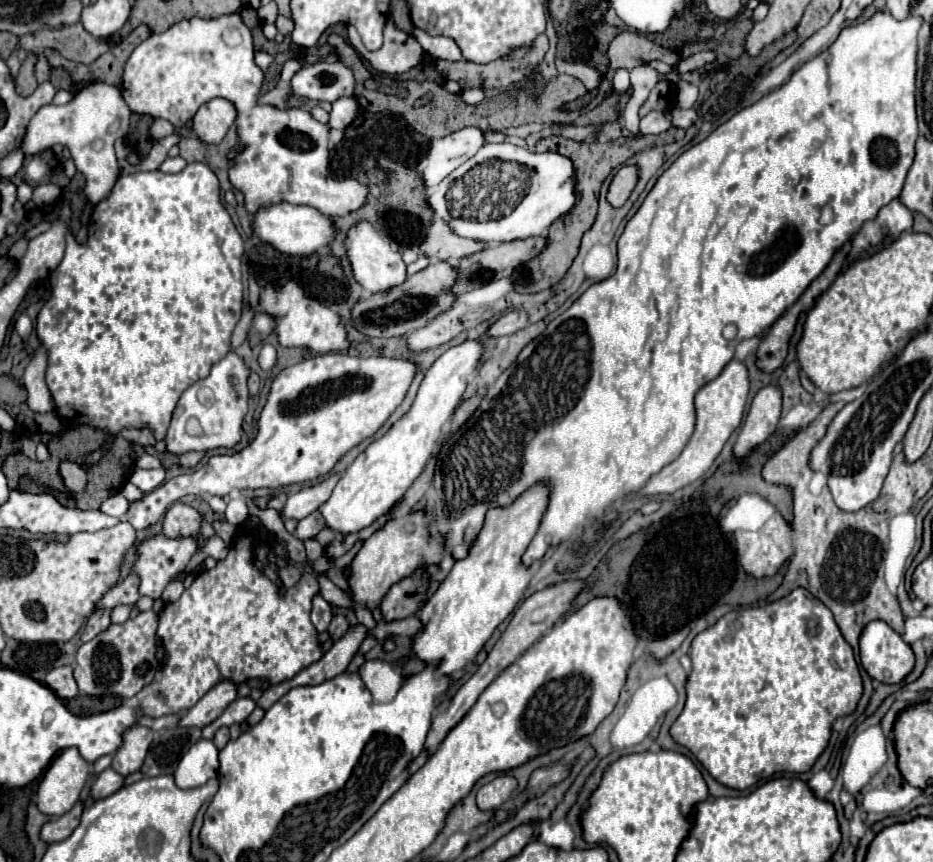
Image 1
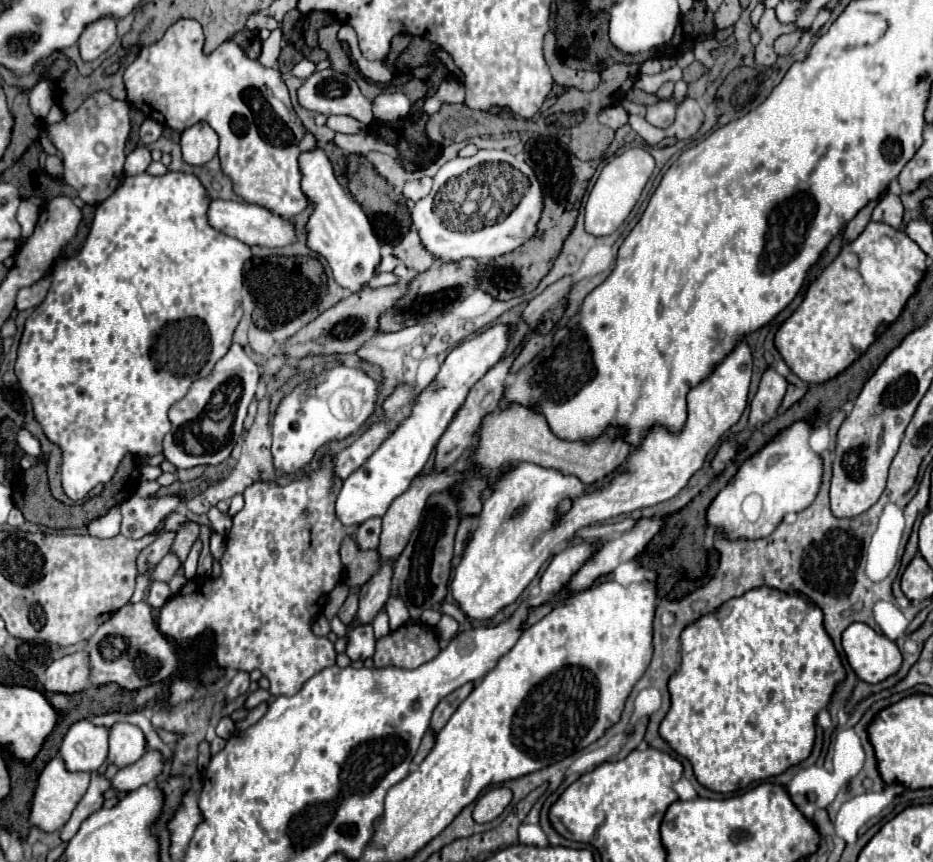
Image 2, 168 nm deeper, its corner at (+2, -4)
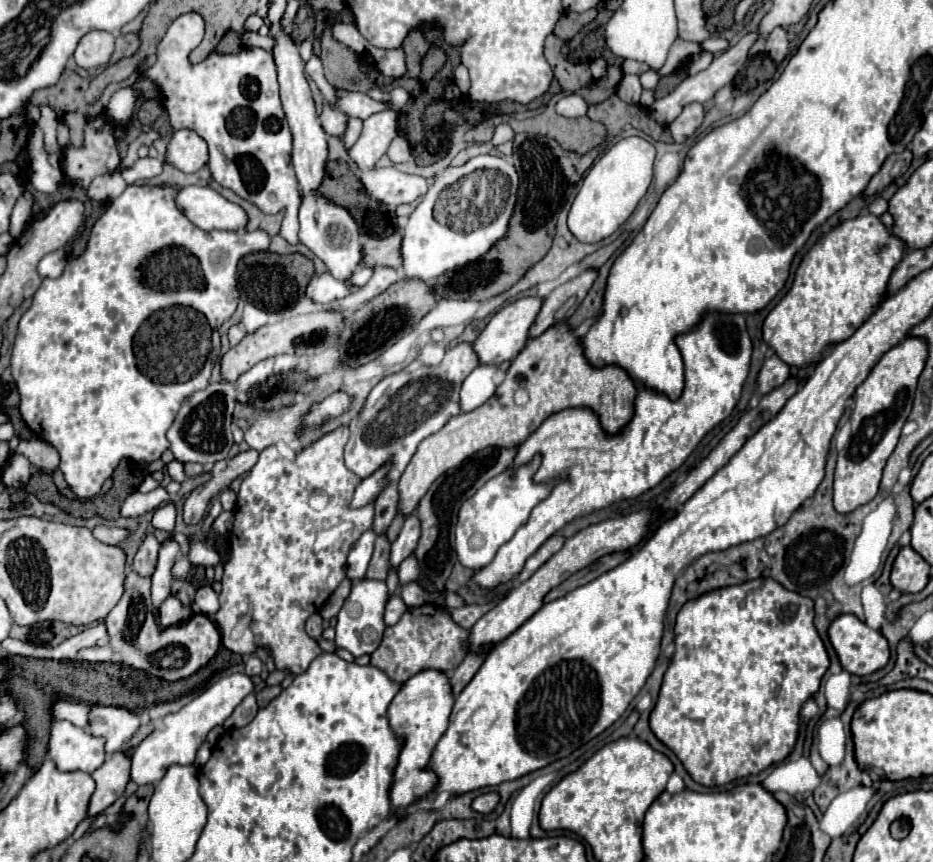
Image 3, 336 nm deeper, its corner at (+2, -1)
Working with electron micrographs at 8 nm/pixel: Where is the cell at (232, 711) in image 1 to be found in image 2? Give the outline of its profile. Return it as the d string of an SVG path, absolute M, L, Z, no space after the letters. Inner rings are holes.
M256 689L256 691L252 691L250 697L246 699L244 707L246 707L246 709L254 709L258 703L268 701L268 699L270 699L270 691L268 691L268 689Z

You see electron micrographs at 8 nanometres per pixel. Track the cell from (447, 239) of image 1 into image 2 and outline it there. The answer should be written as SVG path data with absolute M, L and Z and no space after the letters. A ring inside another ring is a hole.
M410 229L402 237L402 241L398 245L394 245L392 253L408 269L414 269L414 271L426 271L434 263L434 259L430 259L430 253L428 251L422 251L422 245L418 243L418 233L414 229Z

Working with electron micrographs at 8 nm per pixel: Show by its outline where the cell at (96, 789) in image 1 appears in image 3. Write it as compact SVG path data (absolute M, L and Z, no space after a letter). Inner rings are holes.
M230 674L220 678L216 684L212 684L208 690L204 690L198 698L194 698L190 704L186 704L180 712L168 714L162 720L158 720L152 734L148 734L136 752L132 754L132 768L130 768L130 780L136 784L154 784L162 780L166 770L172 764L192 764L196 758L198 746L206 740L206 734L214 728L224 724L224 720L232 714L232 710L254 690L252 680L246 674Z

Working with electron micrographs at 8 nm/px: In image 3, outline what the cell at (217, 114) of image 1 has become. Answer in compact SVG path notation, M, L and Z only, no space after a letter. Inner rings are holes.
M178 130L174 132L168 152L166 152L166 162L176 166L182 172L198 172L206 162L208 162L208 148L206 140L202 140L196 132L192 130Z

